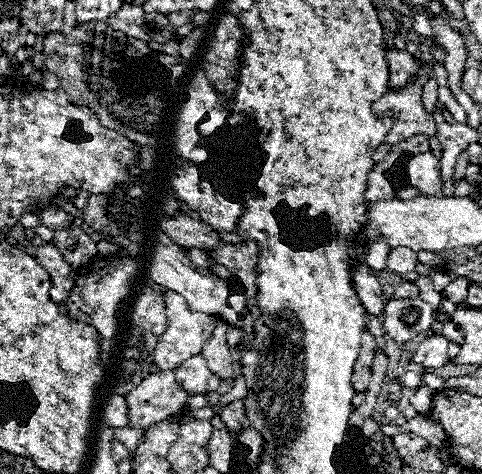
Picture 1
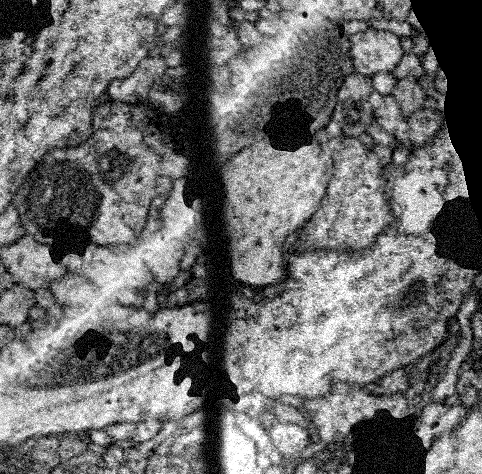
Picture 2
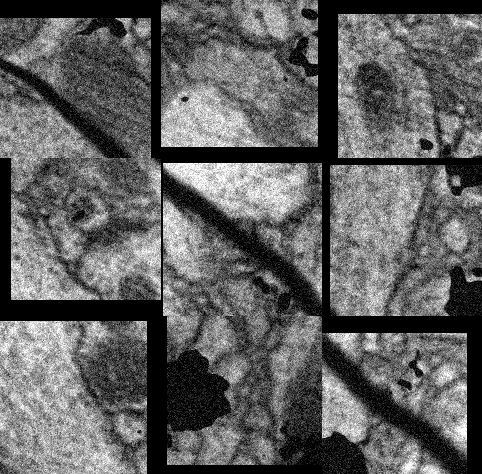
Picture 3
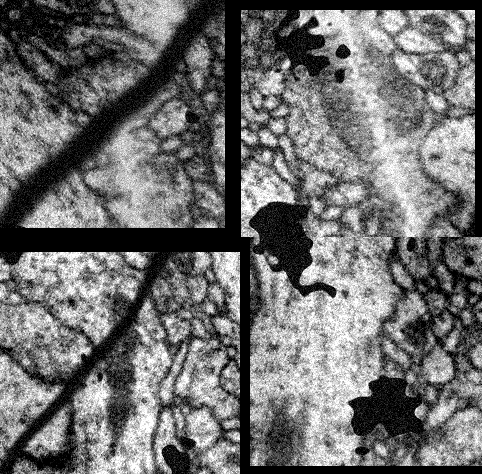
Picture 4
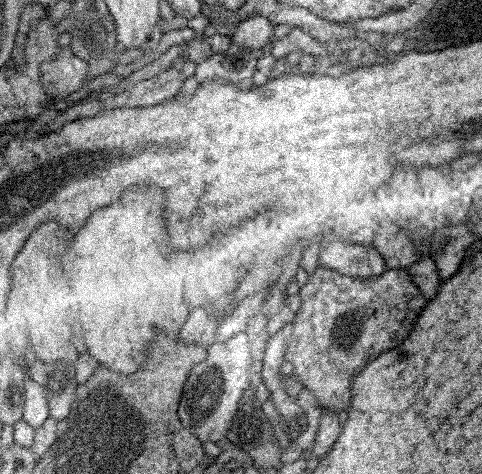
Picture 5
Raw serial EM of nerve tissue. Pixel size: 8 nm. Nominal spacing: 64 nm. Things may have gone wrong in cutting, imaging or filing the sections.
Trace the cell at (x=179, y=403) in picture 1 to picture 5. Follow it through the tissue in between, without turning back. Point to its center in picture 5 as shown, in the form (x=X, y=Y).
(x=398, y=250)

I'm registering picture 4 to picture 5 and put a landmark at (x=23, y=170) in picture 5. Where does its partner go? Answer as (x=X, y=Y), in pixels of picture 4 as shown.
(x=138, y=354)

